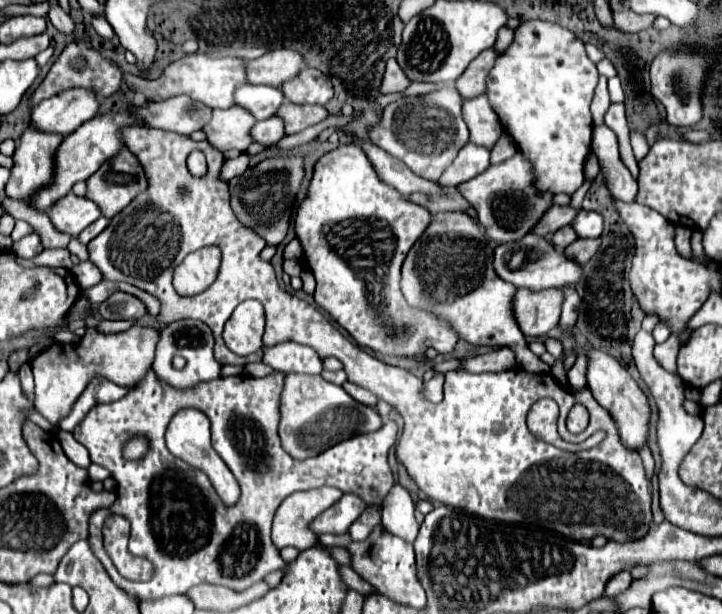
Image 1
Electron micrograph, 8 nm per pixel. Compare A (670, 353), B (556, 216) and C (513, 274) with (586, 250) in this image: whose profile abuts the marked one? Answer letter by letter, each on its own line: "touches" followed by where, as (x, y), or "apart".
A: apart
B: apart
C: touches (571, 259)

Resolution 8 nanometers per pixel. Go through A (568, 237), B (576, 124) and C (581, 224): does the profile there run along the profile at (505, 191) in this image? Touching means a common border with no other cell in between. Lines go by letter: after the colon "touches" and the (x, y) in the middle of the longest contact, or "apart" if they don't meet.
A: apart
B: touches (533, 174)
C: apart

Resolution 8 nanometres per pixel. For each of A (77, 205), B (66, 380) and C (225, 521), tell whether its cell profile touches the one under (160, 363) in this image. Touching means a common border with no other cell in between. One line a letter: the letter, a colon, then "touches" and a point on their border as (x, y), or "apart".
A: apart
B: touches (155, 348)
C: touches (178, 387)

